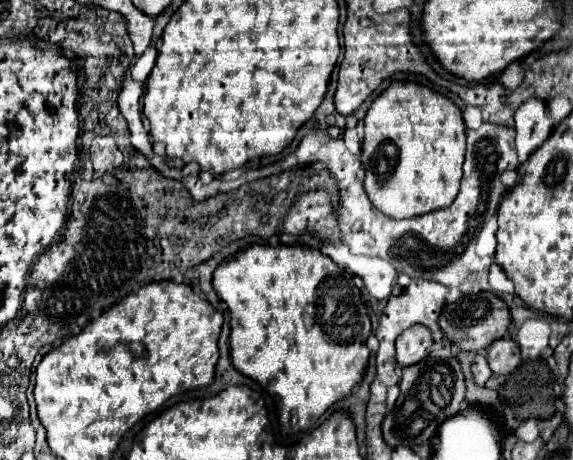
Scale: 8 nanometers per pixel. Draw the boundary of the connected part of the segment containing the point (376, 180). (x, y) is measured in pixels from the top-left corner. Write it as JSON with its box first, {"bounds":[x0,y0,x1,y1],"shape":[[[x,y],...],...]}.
{"bounds":[361,80,465,218],"shape":[[[393,80],[365,116],[361,164],[373,206],[391,218],[411,218],[451,206],[459,192],[465,130],[461,110],[451,98],[419,82]]]}

